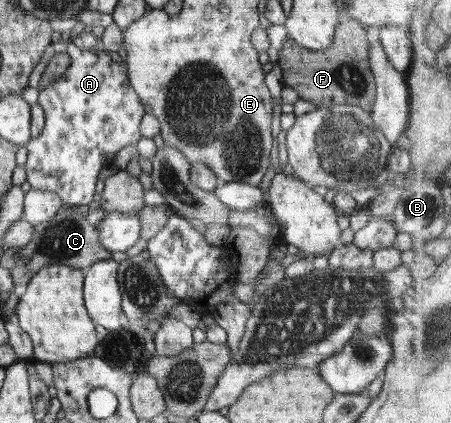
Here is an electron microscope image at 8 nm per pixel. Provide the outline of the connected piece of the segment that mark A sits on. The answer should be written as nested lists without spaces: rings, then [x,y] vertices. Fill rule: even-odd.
[[[69,39],[48,45],[36,65],[28,86],[40,91],[38,103],[44,110],[45,124],[40,136],[26,144],[27,181],[31,189],[56,193],[64,207],[93,206],[101,186],[98,175],[102,168],[113,163],[122,147],[136,145],[142,137],[140,124],[145,107],[130,85],[126,63],[114,62],[107,51],[80,49]],[[60,52],[70,57],[68,69],[52,85],[40,86],[48,63]]]

